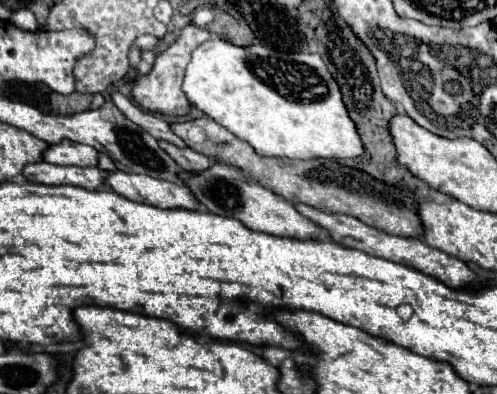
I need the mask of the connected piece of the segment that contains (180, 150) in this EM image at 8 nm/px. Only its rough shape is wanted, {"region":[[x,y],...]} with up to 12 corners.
{"region":[[158,141],[182,171],[204,171],[210,159],[188,147]]}

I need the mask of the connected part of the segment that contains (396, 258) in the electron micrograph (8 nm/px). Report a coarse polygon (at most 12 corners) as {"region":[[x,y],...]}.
{"region":[[296,203],[334,243],[416,267],[464,287],[478,283],[464,261],[396,237],[356,217]]}

